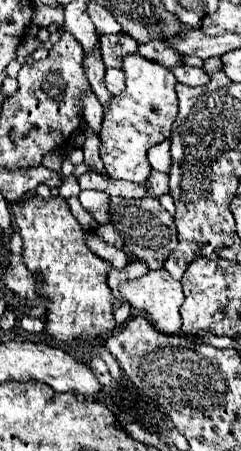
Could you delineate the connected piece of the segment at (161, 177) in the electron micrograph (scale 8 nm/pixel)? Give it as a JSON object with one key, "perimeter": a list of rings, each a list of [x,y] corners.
{"perimeter":[[[152,168],[152,174],[148,178],[148,196],[162,196],[168,192],[168,174],[158,172],[156,168]]]}

